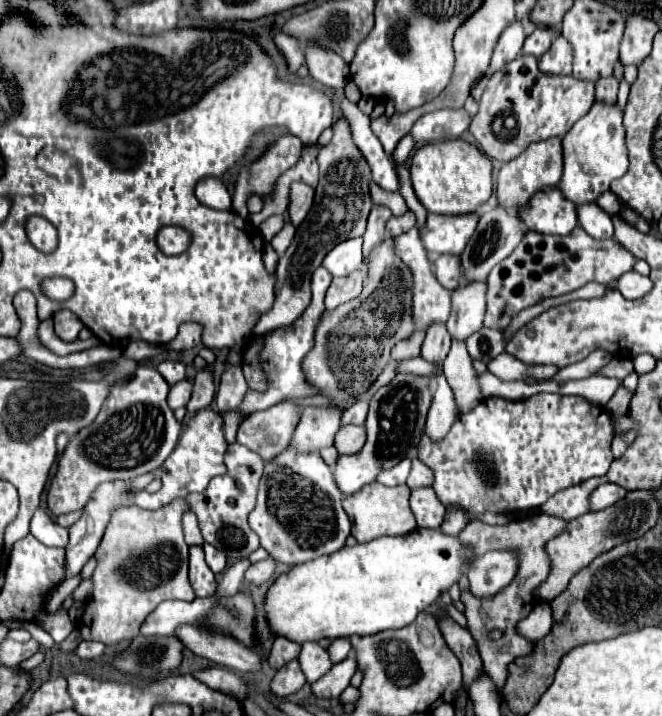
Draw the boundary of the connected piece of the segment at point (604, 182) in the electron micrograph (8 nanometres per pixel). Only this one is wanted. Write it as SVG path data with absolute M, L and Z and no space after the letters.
M595 101L589 113L581 117L581 121L577 121L563 137L563 159L565 159L565 171L559 189L575 205L595 201L603 191L609 189L611 181L623 177L627 173L629 159L625 147L625 127L621 107L617 103L601 105L601 101Z

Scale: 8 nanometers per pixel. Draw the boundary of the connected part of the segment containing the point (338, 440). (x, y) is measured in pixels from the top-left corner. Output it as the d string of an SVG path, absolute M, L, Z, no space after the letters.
M341 425L341 429L335 435L335 449L339 455L353 455L357 453L365 443L365 427L361 425Z

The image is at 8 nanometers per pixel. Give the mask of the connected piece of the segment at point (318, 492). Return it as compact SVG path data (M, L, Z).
M293 447L277 455L273 461L265 465L265 473L261 477L257 505L249 513L249 525L259 535L261 547L275 559L285 565L299 565L321 555L329 555L339 551L345 545L345 539L351 531L351 521L341 507L343 493L337 489L333 481L333 471L325 465L319 453L297 453Z

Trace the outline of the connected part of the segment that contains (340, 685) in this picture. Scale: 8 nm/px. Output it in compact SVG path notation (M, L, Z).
M349 655L345 661L335 663L325 677L317 679L317 681L311 685L313 695L323 697L323 699L335 699L335 697L339 697L339 695L343 693L343 689L349 685L349 679L353 677L355 671L357 671L355 657Z

